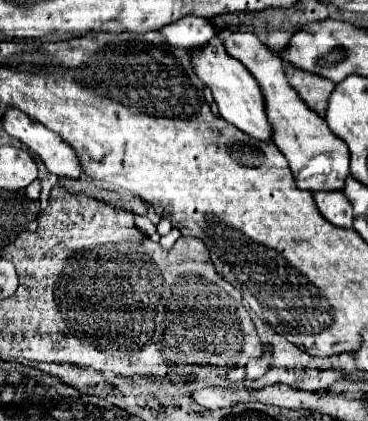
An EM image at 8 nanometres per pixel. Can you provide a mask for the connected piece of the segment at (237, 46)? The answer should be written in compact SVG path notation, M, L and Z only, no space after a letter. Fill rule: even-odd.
M233 32L223 44L227 52L235 56L239 62L243 62L259 82L267 106L265 108L267 118L273 128L273 142L287 158L295 184L301 190L311 190L311 192L343 190L345 178L349 174L349 150L345 144L341 144L339 138L333 138L333 130L329 130L325 118L313 114L313 110L309 110L309 106L305 106L305 102L297 98L293 86L285 82L281 56L271 52L253 32Z

